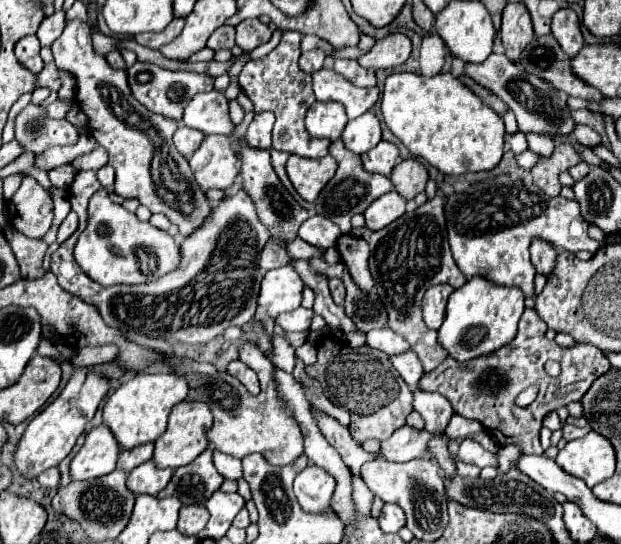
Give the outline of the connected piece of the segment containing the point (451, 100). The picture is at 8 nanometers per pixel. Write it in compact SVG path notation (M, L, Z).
M392 73L382 95L382 115L388 129L416 157L426 159L444 175L464 175L494 169L504 153L504 121L450 73L424 77Z

